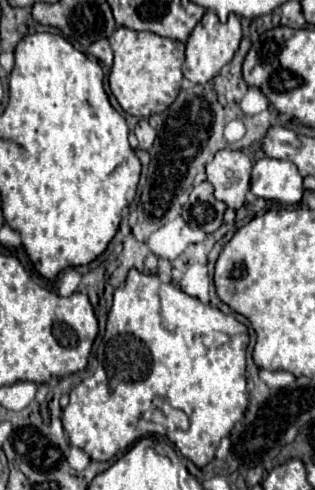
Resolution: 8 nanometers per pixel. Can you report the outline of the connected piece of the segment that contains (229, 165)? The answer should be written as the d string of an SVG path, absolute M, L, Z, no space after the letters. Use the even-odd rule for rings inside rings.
M220 150L214 160L206 164L206 176L214 186L214 196L226 202L228 208L238 210L244 204L250 188L252 162L242 150Z

